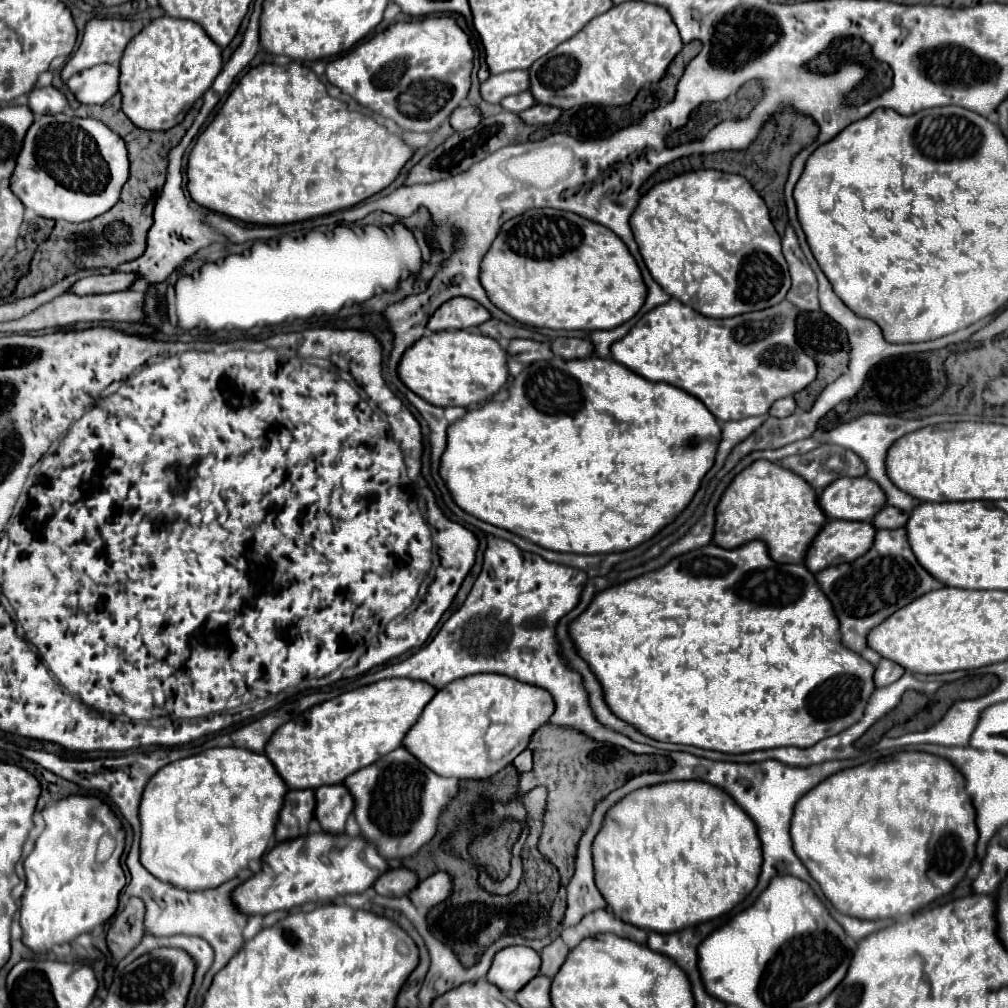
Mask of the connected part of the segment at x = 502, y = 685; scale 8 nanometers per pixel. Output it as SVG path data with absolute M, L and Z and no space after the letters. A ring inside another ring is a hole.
M479 673L439 689L403 745L431 771L457 779L489 779L527 749L533 733L555 711L551 693L499 673Z

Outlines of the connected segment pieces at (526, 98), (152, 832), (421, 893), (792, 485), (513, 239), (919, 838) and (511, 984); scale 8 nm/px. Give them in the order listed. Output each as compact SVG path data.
M523 91L523 93L517 93L517 95L509 95L509 97L505 97L505 99L501 101L503 109L513 111L513 113L521 113L521 111L533 107L535 103L537 103L537 101L535 101L535 97L531 95L531 91Z
M217 747L165 765L149 779L139 807L141 865L157 879L187 891L223 885L237 877L239 871L247 869L249 861L259 861L265 855L287 791L289 787L279 777L273 763L263 753L247 749Z
M439 871L435 875L427 877L425 881L421 881L417 885L417 889L411 891L409 899L413 901L415 907L431 909L431 907L443 903L443 899L447 899L447 895L451 895L451 891L453 891L451 875L447 871Z
M755 461L741 471L723 493L717 505L713 543L725 549L735 549L759 539L767 543L773 561L803 563L809 543L813 543L825 523L827 515L821 511L817 495L807 487L805 479L787 471L779 463Z
M531 209L507 221L481 263L481 285L491 303L529 327L595 331L615 329L645 303L647 287L627 245L607 227L559 209Z
M899 751L899 753L893 753L877 761L869 761L869 763L851 767L851 769L843 769L827 777L807 795L803 795L803 799L799 799L799 805L795 807L795 813L793 813L791 839L793 839L793 851L803 861L803 865L809 869L811 877L821 885L821 891L833 903L837 911L857 917L857 919L889 919L893 915L915 913L921 907L935 901L937 897L949 893L965 877L967 869L971 867L975 859L975 845L979 839L979 831L975 827L975 807L971 803L971 797L965 791L963 775L943 757L937 757L925 751Z
M515 945L501 949L487 973L487 981L505 993L521 991L535 975L539 975L541 957L535 949Z

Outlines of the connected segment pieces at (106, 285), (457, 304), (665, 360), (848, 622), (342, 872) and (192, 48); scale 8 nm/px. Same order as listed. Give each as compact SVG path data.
M109 273L109 275L91 275L77 281L71 291L77 295L89 293L111 293L111 291L125 291L139 279L137 273Z
M455 297L443 303L429 321L431 331L449 331L449 329L469 329L477 327L491 319L491 313L477 301L467 297Z
M671 299L643 315L621 341L613 343L611 355L615 361L649 381L665 381L701 399L721 423L765 415L777 399L803 391L817 377L815 361L805 355L795 339L795 317L799 317L799 313L801 311L791 301L783 299L775 307L763 311L743 313L729 319L711 319L693 311L689 305Z
M905 527L877 531L873 547L863 557L851 563L839 563L819 571L817 581L823 593L833 603L835 615L841 621L843 645L857 653L861 653L867 647L867 633L873 627L883 623L897 609L905 607L917 597L945 587L941 581L931 577L929 571L925 571L915 559L907 543Z
M345 833L305 835L271 849L263 857L263 871L233 891L233 903L247 915L267 915L287 911L305 901L333 901L337 895L365 893L387 869L389 863L379 855L377 847L363 837L349 837Z
M159 17L129 41L119 63L123 113L139 129L171 129L185 119L193 103L211 87L221 67L221 47L215 45L197 23Z

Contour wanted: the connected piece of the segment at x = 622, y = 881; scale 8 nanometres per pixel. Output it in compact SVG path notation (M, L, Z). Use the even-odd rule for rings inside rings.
M669 781L643 787L621 799L593 841L595 881L609 909L639 929L671 933L731 911L757 885L763 851L753 819L723 789L705 781Z

